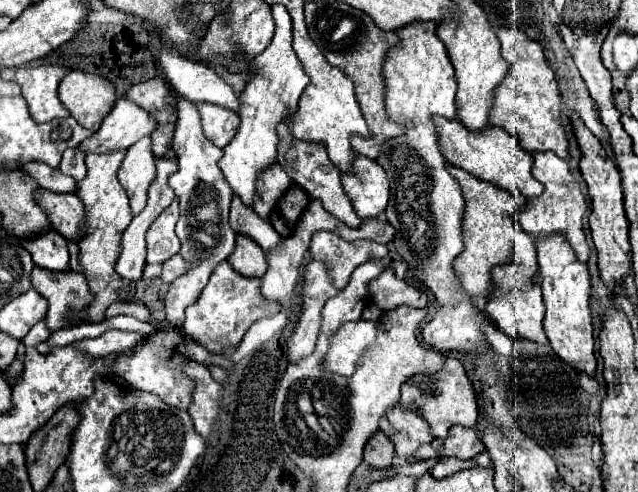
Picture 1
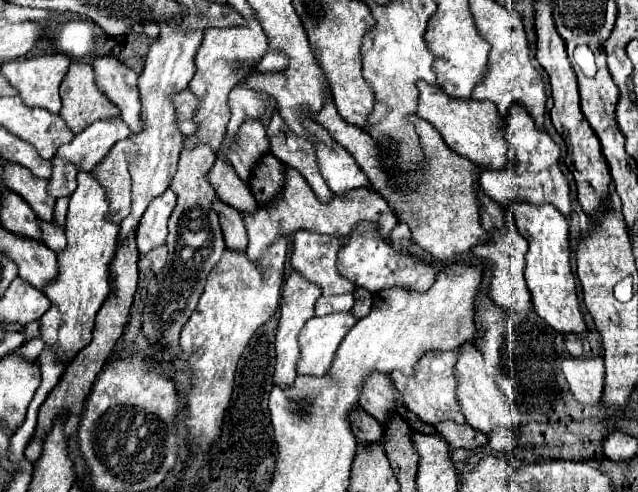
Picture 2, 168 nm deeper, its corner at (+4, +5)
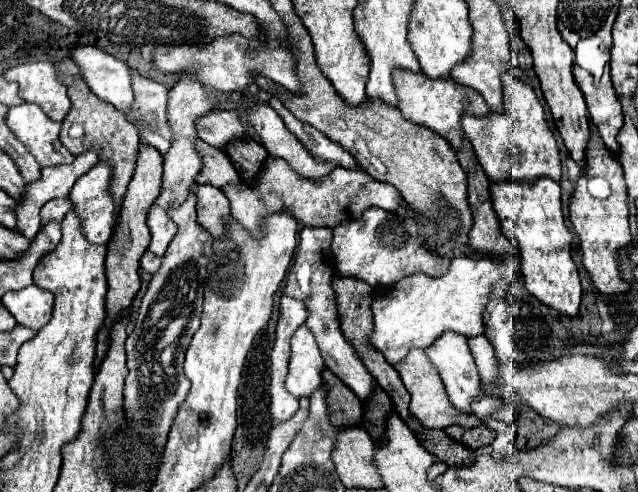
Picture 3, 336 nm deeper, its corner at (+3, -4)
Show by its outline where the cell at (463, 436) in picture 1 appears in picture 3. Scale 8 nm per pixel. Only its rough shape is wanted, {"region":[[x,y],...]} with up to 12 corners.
{"region":[[485,425],[447,427],[449,437],[473,451],[491,445],[493,431]]}

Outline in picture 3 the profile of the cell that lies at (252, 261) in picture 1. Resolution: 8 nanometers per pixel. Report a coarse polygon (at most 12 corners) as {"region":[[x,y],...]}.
{"region":[[191,185],[197,223],[219,239],[231,213],[213,185]]}

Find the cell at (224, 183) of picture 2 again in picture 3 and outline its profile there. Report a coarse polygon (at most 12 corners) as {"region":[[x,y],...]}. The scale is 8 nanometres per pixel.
{"region":[[195,141],[203,157],[197,183],[225,187],[239,183],[229,157],[205,141]]}

